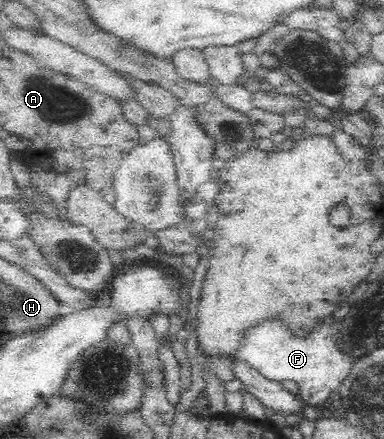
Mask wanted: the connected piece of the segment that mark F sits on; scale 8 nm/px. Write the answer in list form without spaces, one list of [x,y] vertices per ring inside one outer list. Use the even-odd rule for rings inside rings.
[[[261,323],[257,325],[257,329],[253,327],[241,338],[238,344],[239,358],[267,379],[294,381],[300,389],[303,401],[311,407],[317,407],[331,399],[331,393],[339,387],[341,380],[350,374],[354,362],[351,355],[335,347],[333,335],[325,325],[329,323],[323,323],[323,327],[311,331],[313,335],[309,335],[307,339],[295,339],[285,331],[283,323]]]

